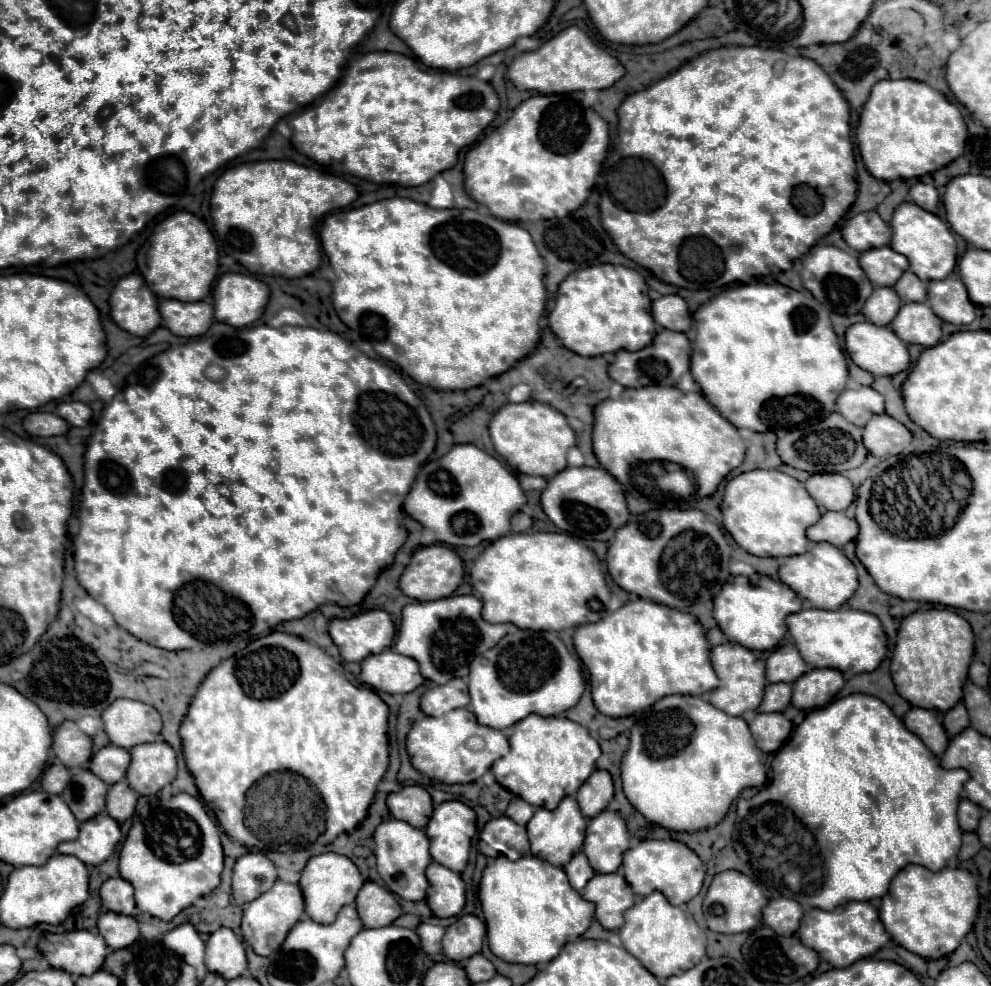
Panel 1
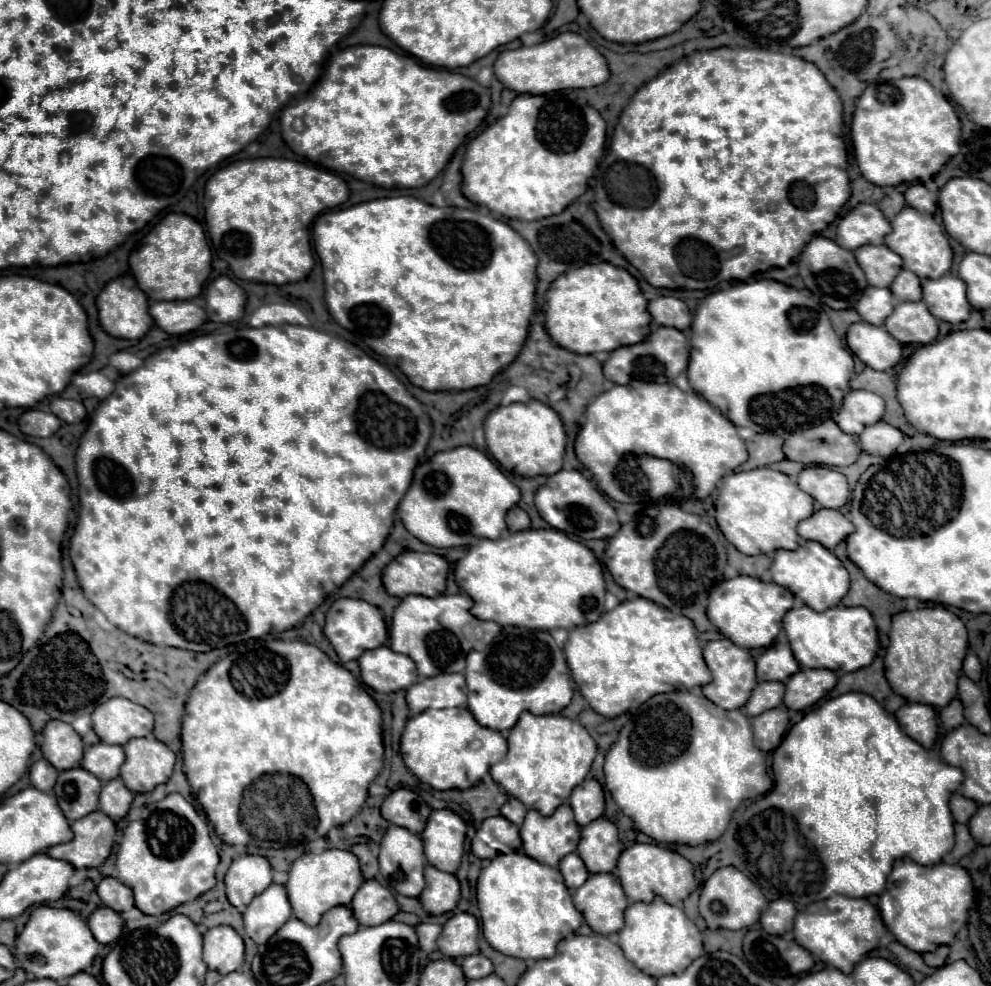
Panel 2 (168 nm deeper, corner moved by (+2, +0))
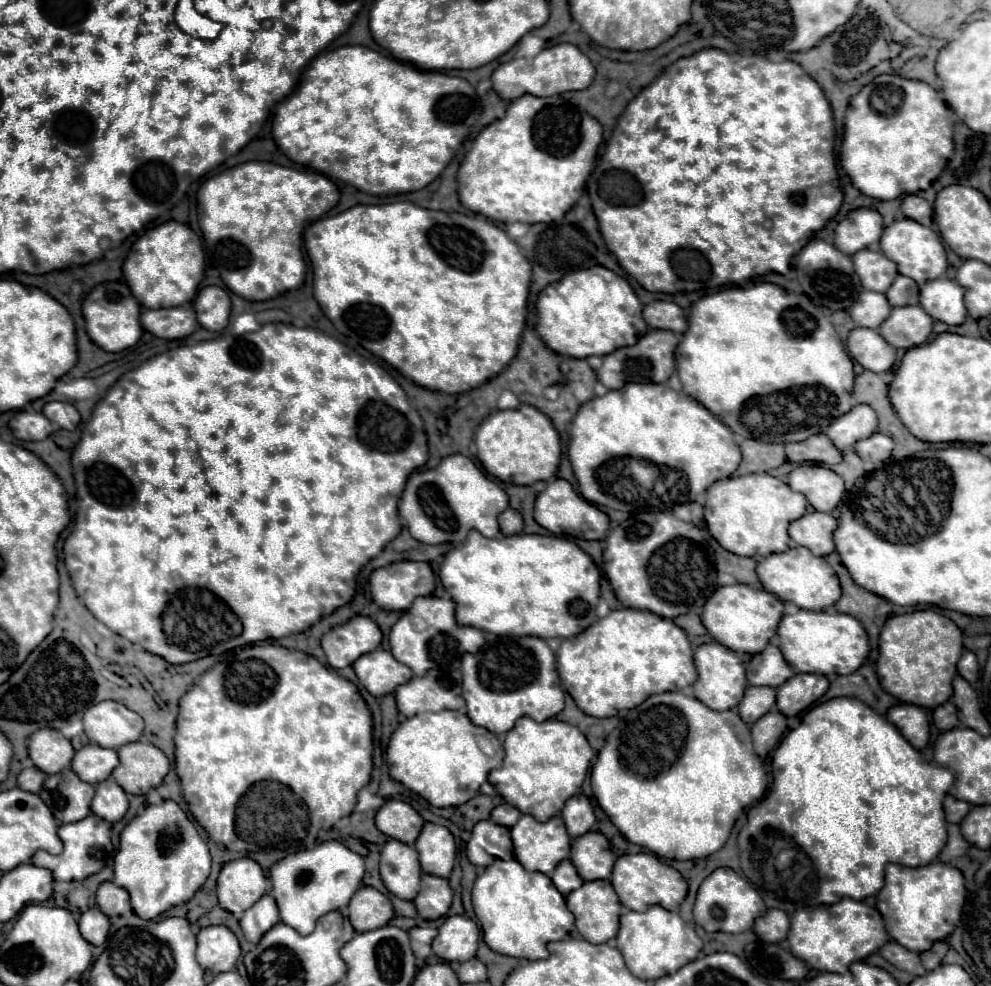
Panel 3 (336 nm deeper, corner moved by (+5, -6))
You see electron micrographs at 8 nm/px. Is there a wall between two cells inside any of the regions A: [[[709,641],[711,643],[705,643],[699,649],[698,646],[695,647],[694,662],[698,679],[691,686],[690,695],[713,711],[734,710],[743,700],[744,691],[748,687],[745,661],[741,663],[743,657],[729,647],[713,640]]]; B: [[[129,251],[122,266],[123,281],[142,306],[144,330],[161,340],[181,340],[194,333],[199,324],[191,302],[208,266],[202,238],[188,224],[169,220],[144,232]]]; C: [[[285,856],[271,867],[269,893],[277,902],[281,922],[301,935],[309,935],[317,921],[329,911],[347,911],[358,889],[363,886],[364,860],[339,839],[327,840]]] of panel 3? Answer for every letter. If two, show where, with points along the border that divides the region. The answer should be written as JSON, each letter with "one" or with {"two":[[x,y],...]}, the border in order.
{"A":"one","B":{"two":[[190,304],[166,307],[142,308]]},"C":"one"}

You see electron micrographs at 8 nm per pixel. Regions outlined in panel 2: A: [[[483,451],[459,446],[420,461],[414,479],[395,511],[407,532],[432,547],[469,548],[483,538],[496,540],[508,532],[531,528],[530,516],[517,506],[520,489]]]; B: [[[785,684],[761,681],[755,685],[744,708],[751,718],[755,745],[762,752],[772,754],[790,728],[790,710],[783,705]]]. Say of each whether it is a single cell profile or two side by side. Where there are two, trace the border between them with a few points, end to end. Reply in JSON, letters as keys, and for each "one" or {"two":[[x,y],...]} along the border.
{"A":{"two":[[516,506],[512,507],[504,517],[508,531]]},"B":{"two":[[782,704],[780,703],[751,718]]}}

